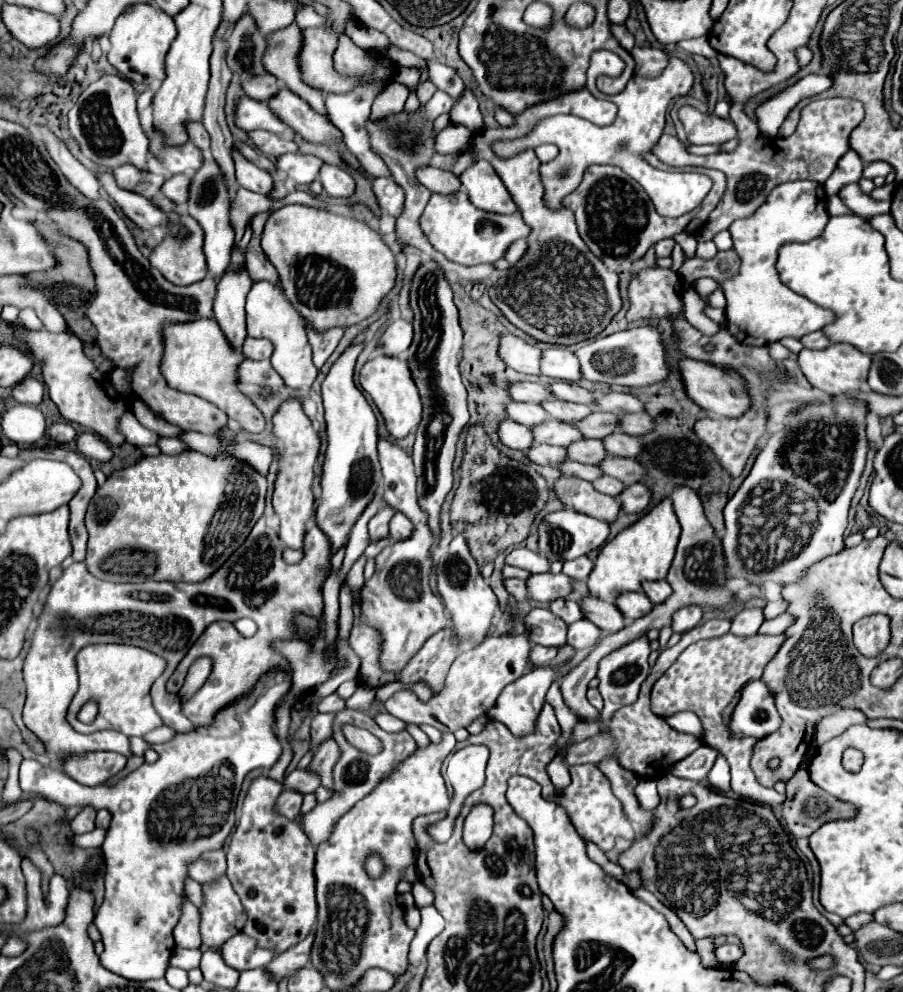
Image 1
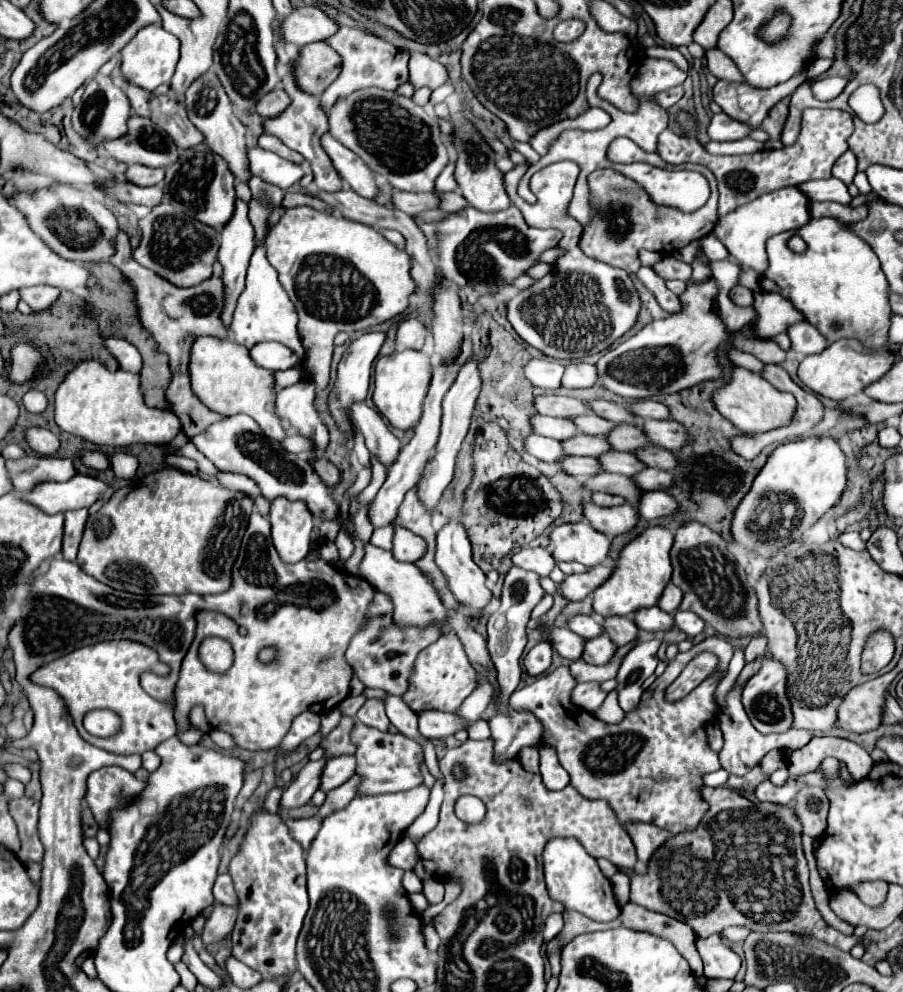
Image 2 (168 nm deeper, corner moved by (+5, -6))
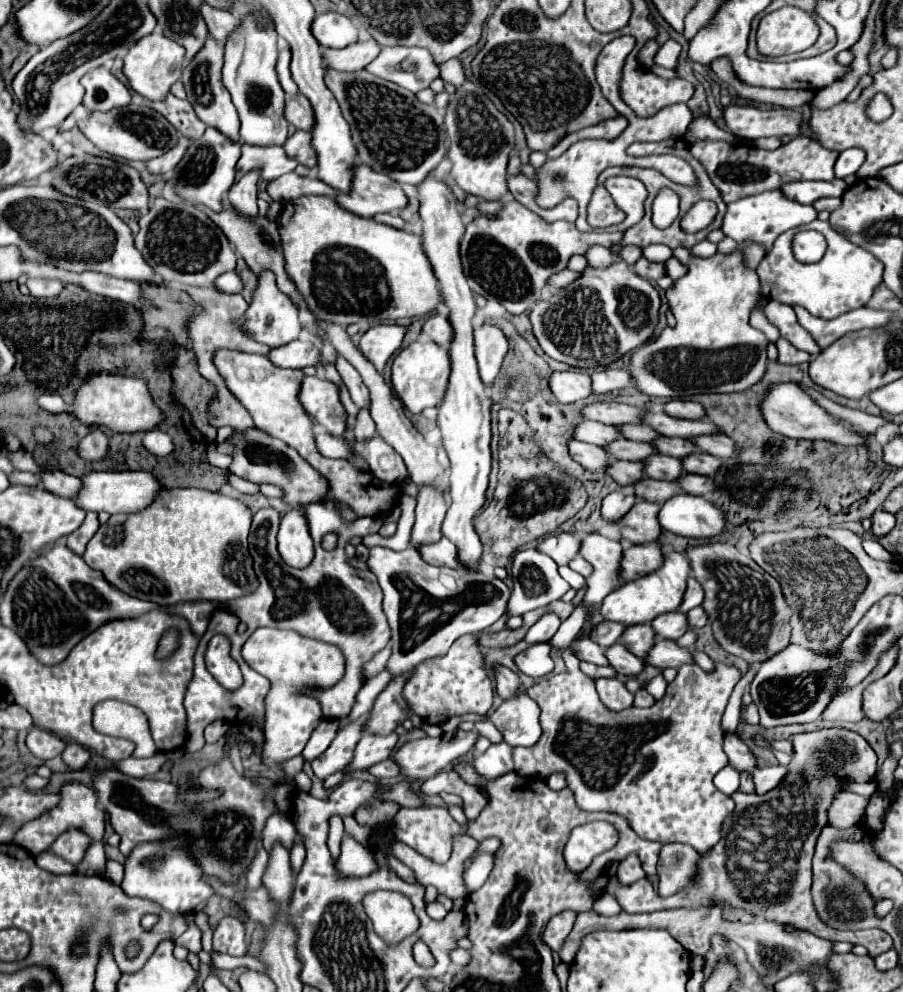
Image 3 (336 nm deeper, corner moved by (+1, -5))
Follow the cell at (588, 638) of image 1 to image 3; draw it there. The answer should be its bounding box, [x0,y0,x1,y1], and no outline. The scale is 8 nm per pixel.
[603,644,645,676]

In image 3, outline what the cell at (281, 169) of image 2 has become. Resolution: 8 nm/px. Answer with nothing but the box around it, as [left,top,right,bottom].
[237,144,297,182]

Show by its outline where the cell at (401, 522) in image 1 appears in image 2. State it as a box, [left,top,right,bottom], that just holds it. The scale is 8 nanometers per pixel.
[393,525,427,563]

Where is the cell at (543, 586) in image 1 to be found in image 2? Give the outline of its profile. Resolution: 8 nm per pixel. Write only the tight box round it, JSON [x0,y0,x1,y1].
[561,565,613,601]

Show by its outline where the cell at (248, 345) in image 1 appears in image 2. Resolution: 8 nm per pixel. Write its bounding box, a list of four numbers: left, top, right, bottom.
[251,343,299,371]

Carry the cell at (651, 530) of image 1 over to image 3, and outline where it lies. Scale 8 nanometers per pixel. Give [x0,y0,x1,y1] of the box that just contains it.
[601,550,689,626]

